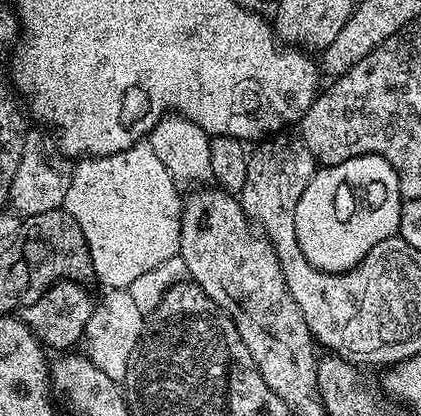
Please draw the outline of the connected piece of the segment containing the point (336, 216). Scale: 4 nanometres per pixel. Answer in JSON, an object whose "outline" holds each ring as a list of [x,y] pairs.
{"outline":[[[361,155],[352,157],[343,163],[331,167],[319,166],[315,170],[312,181],[300,193],[300,201],[296,201],[294,210],[294,232],[300,241],[300,249],[304,249],[304,257],[321,271],[340,273],[352,268],[380,241],[388,241],[399,234],[398,226],[402,220],[402,198],[400,197],[400,181],[396,177],[396,169],[384,161],[382,155]]]}

